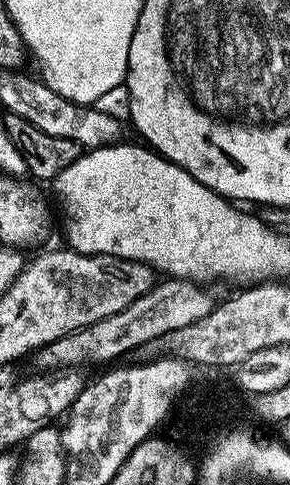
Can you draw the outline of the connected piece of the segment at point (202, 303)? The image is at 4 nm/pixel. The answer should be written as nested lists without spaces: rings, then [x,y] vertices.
[[[161,279],[151,292],[142,294],[142,298],[138,298],[130,306],[126,306],[126,310],[105,320],[99,320],[97,324],[92,324],[89,328],[80,328],[77,332],[72,332],[69,336],[63,336],[57,340],[54,345],[56,360],[60,364],[68,364],[64,366],[80,366],[76,364],[82,363],[83,360],[112,360],[108,362],[116,362],[119,361],[116,360],[119,356],[124,356],[127,352],[132,352],[135,348],[140,348],[143,344],[158,339],[159,336],[171,337],[172,333],[206,318],[206,314],[215,310],[218,303],[217,297],[212,297],[204,288],[207,287],[203,283],[194,280]]]

